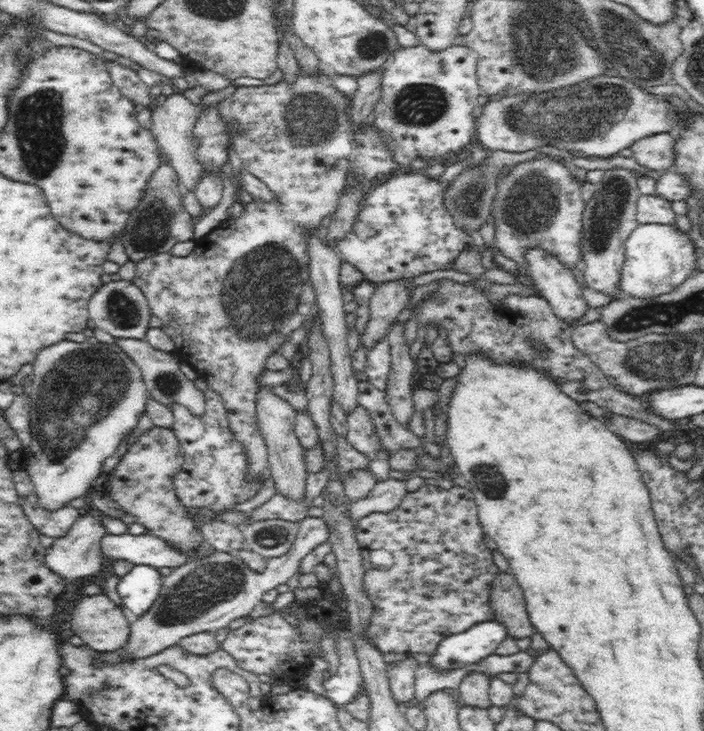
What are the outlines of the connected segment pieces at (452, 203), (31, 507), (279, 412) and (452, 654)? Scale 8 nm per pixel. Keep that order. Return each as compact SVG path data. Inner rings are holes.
M552 145L552 148L537 148L526 152L491 151L489 154L486 153L485 161L481 165L474 165L468 172L460 173L452 182L449 182L444 191L444 206L453 218L454 224L467 232L474 232L484 226L492 212L492 204L497 193L496 174L504 166L517 165L546 155L556 156L556 146Z
M32 492L26 500L21 500L20 504L30 523L40 535L57 539L66 536L70 531L74 518L74 511L70 507L49 512L39 504L39 497L35 492Z
M260 387L256 395L256 414L259 430L268 447L268 461L271 477L279 494L302 502L306 498L306 460L305 449L295 433L296 411L286 400L276 396L269 387Z
M495 619L471 626L464 632L443 638L429 663L437 670L452 670L476 664L490 656L508 635L504 624Z

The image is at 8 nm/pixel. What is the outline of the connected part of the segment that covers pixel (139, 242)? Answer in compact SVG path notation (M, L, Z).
M166 160L162 162L148 179L144 196L128 217L127 227L118 240L124 245L126 256L132 263L151 258L154 254L170 253L176 243L194 240L195 218L182 206L181 185L177 172Z

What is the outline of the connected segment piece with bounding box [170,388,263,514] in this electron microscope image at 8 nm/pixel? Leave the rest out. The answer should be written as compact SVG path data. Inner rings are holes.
M207 388L204 392L205 411L203 415L193 415L186 407L172 407L174 420L171 430L174 431L182 454L182 470L172 478L176 497L180 503L189 508L204 508L221 514L232 511L237 504L251 500L260 491L261 482L247 482L249 462L244 445L230 431L228 411L217 391Z

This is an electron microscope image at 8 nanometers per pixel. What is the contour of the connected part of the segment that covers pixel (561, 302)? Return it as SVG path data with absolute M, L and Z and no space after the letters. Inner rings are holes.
M528 248L526 250L527 264L530 272L530 281L532 286L537 288L537 295L542 299L546 299L552 310L559 316L563 321L568 323L573 320L580 320L586 310L589 309L586 299L582 294L582 288L578 285L574 274L567 267L564 267L558 258L548 254L541 250L541 248Z

